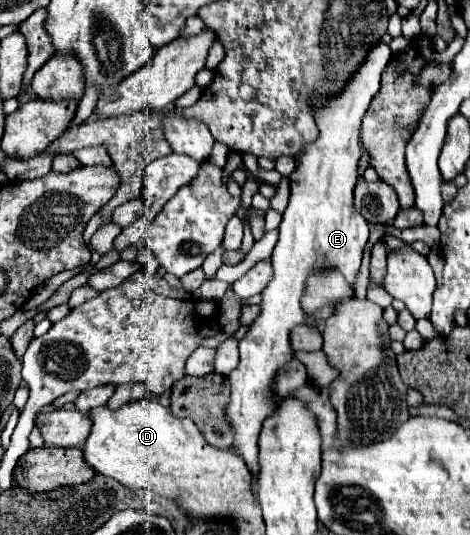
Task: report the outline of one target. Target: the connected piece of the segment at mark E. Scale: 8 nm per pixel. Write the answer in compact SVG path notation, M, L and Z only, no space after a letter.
M382 42L366 58L366 66L358 70L358 78L346 86L346 94L340 94L334 102L314 102L318 110L320 136L302 154L298 154L298 166L290 174L290 202L284 210L280 224L280 238L272 252L274 276L262 292L260 316L250 324L250 330L240 340L240 364L228 376L232 392L226 404L226 422L234 430L232 450L246 462L252 478L258 478L258 436L262 422L274 414L280 398L274 392L276 376L282 368L294 360L290 346L290 330L298 324L308 324L310 314L302 308L306 294L306 280L322 270L340 272L354 290L364 246L368 242L368 222L354 210L352 196L358 180L358 160L362 156L360 126L362 118L380 90L380 76L392 58L392 50Z

